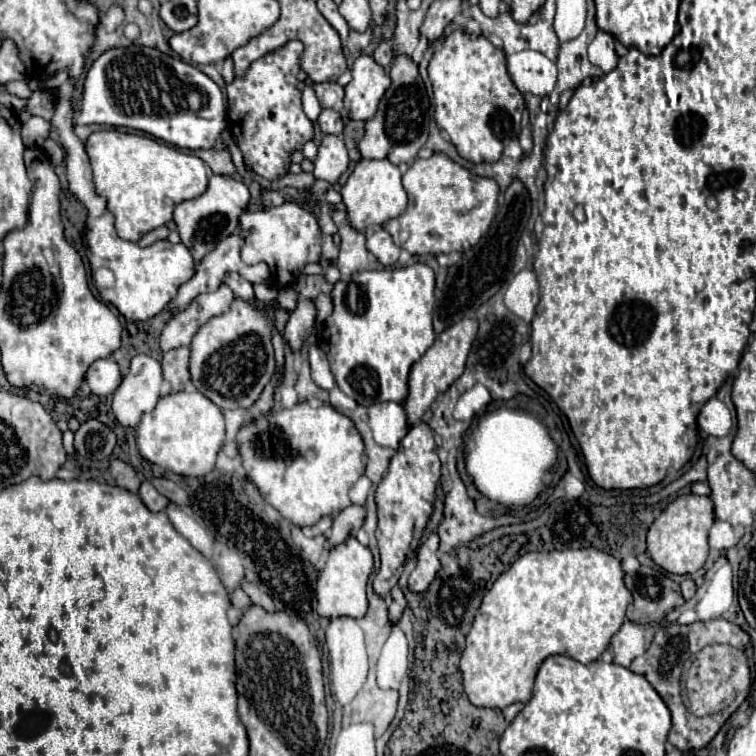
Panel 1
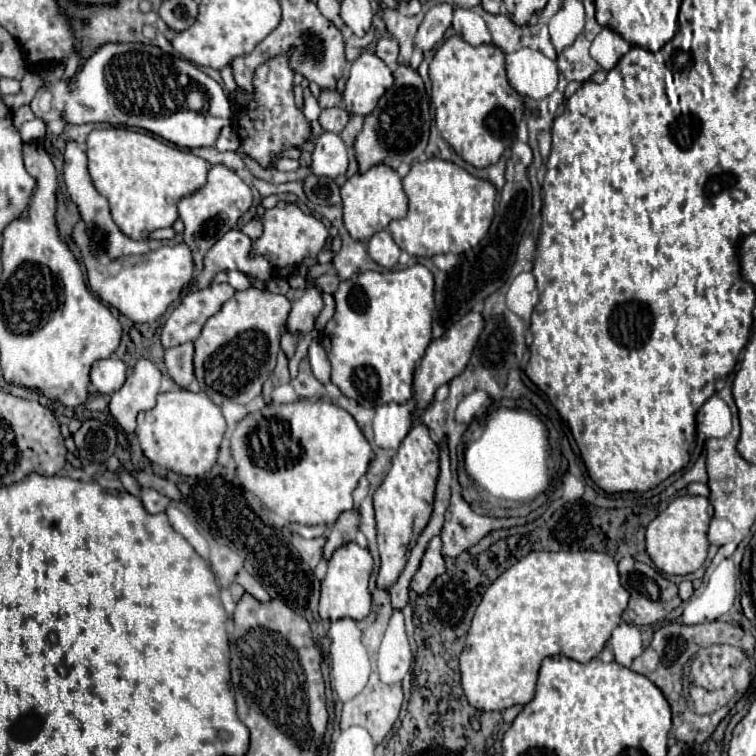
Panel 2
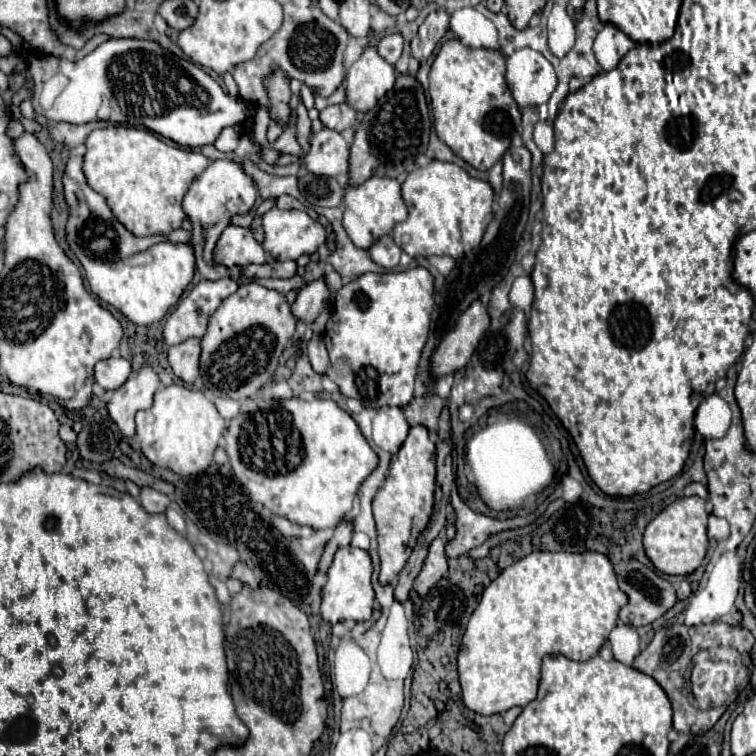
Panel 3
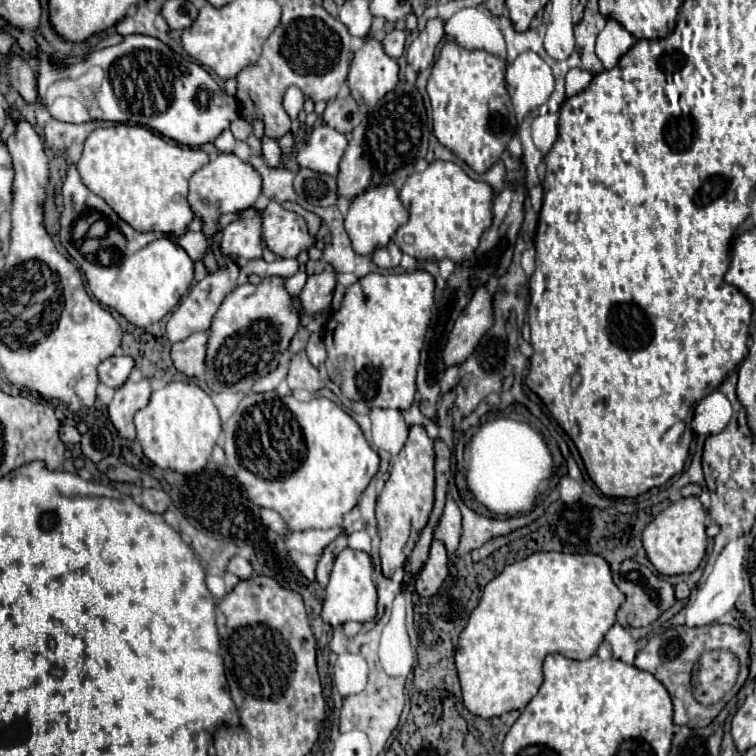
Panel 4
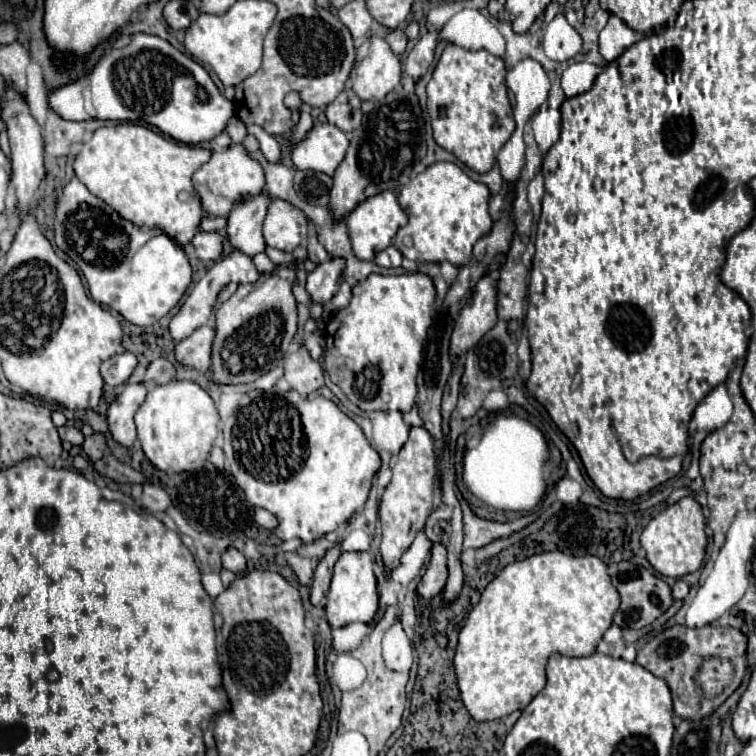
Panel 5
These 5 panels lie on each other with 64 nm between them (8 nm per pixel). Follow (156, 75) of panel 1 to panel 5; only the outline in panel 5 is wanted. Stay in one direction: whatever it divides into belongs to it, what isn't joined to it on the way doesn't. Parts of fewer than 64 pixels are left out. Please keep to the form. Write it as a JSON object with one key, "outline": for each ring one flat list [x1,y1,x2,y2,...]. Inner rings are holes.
{"outline":[[134,34,132,42,124,48,110,48,106,50,90,74,64,84,56,90,48,90,48,106,66,120,120,120,120,122,148,122,156,126,160,132,168,134,170,138,184,142,184,144,200,144,216,138,224,128,226,122,236,114,234,102,226,100,216,84,212,82,210,74,192,58,178,52,170,42,152,36,152,34]]}

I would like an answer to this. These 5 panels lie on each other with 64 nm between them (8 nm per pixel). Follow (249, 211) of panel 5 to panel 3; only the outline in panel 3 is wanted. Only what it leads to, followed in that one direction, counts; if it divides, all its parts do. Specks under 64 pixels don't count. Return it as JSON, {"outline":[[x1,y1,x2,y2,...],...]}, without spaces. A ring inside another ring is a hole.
{"outline":[[228,226,216,242,214,262,226,268,246,268,248,264,266,264,268,258,248,228]]}

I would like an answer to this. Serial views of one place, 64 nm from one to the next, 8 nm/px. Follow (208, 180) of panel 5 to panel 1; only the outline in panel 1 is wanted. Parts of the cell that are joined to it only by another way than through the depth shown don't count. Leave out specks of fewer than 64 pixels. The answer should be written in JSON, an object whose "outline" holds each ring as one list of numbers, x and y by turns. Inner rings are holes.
{"outline":[[214,174,208,182,208,190,202,196,198,196,194,200,186,200,174,208,172,220,178,226,182,244,190,250,196,264,210,250,214,250,214,246,218,246,218,242,222,242,222,238,228,238,230,234,238,232,238,218,246,210,248,200,250,200,250,192,242,180]]}

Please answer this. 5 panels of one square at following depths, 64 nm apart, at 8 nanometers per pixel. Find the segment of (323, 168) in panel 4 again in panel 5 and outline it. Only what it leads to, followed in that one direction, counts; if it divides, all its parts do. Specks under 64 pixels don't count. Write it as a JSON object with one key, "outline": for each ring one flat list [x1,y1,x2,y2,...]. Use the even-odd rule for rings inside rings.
{"outline":[[316,122,308,136,294,148,292,160,300,170,308,168,332,176,342,162,346,148,348,138,340,128,328,122]]}

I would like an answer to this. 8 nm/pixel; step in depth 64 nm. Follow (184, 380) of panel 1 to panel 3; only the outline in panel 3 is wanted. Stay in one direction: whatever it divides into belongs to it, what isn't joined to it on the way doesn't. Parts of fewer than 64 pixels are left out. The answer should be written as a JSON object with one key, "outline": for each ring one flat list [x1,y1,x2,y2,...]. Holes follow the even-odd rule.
{"outline":[[190,338,168,350,168,364,172,372,186,384,192,384,200,376,200,338]]}

